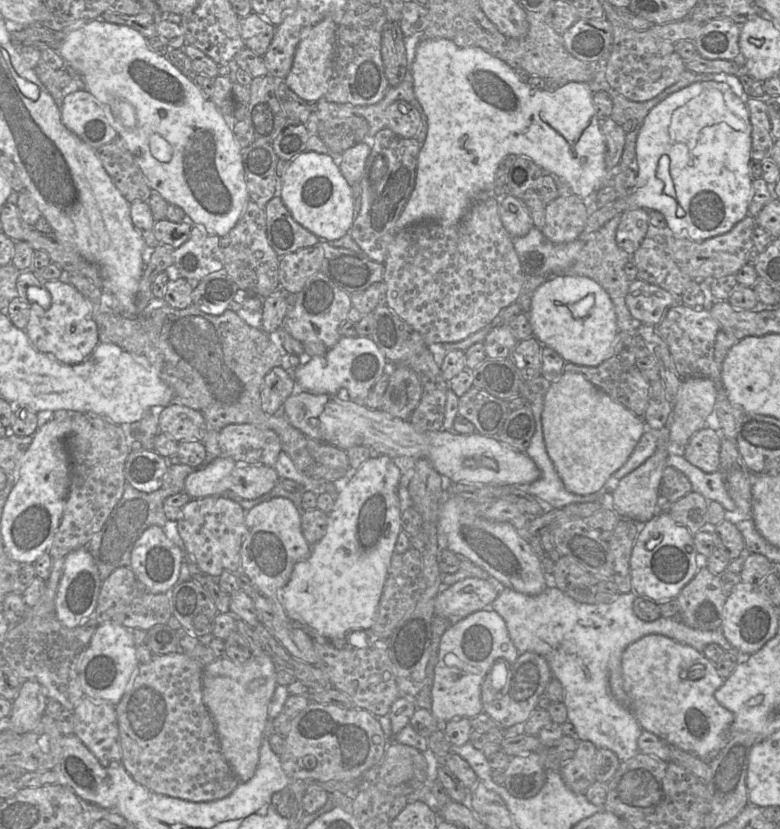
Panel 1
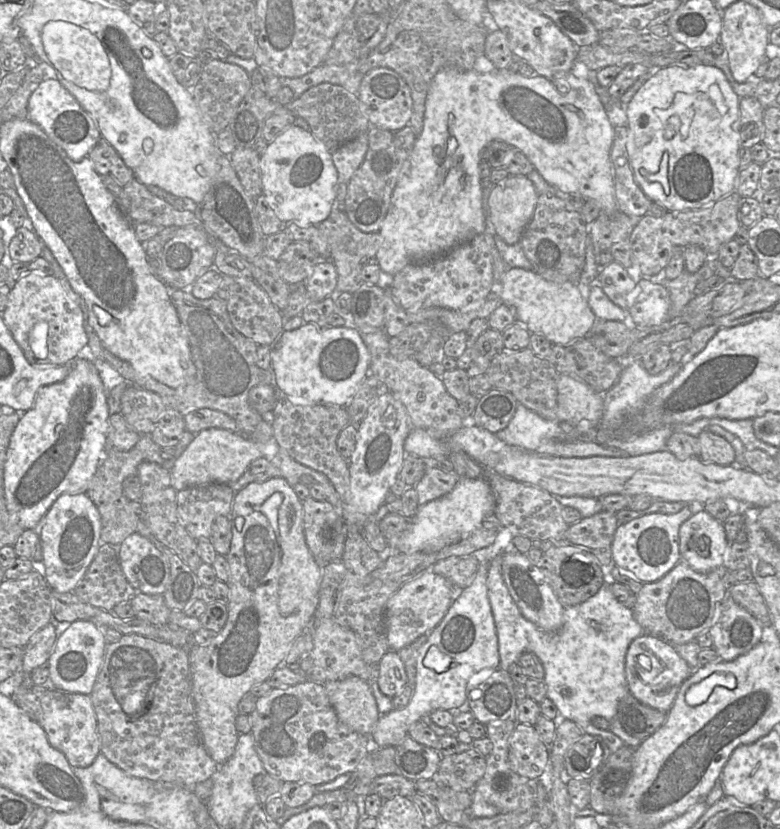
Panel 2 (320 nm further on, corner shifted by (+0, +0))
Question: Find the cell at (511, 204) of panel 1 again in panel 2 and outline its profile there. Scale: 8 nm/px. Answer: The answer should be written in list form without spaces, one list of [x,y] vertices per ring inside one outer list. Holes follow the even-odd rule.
[[[508,176],[495,184],[488,199],[490,219],[497,235],[507,244],[520,242],[532,219],[538,192],[527,176]]]

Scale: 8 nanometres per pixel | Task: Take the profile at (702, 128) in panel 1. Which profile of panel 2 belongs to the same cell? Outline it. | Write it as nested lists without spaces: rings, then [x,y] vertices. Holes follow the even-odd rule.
[[[696,65],[689,68],[669,66],[655,70],[655,72],[652,73],[630,101],[627,111],[628,137],[626,149],[635,181],[647,198],[654,203],[663,205],[669,212],[674,212],[688,209],[700,209],[736,191],[736,184],[741,170],[738,157],[740,148],[739,101],[740,98],[732,90],[724,73],[713,65]]]

